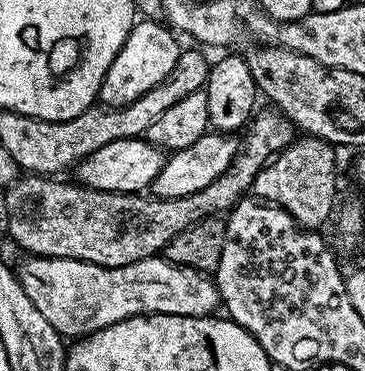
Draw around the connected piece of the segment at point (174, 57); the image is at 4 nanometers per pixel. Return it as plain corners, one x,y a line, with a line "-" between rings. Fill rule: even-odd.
145,17
134,23
123,49
111,61
111,69
107,69
107,77
103,77
103,85
99,96
102,104
111,107
125,107
138,99
143,93
155,89
171,69
175,69
175,61
179,61
183,50
177,44
178,36
164,22
153,17

